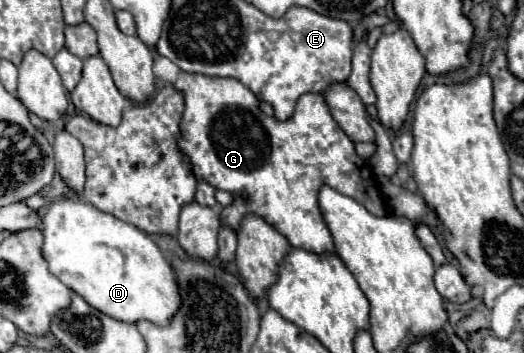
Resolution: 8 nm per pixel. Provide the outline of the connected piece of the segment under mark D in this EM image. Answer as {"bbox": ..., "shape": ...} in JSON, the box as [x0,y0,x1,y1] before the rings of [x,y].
{"bbox":[41,197,179,325],"shape":[[[63,197],[51,203],[47,213],[41,217],[41,223],[43,223],[41,253],[43,253],[43,259],[47,261],[47,267],[59,281],[63,281],[77,295],[81,295],[91,307],[125,323],[137,323],[141,319],[147,319],[157,325],[167,325],[169,319],[177,313],[179,287],[175,281],[175,271],[171,263],[163,257],[159,247],[135,225],[99,211],[87,201],[69,199],[69,197]]]}

